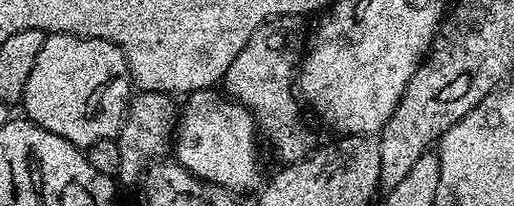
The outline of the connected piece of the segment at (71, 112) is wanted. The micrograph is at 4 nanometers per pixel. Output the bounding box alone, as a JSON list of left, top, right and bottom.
[20,33,130,149]

